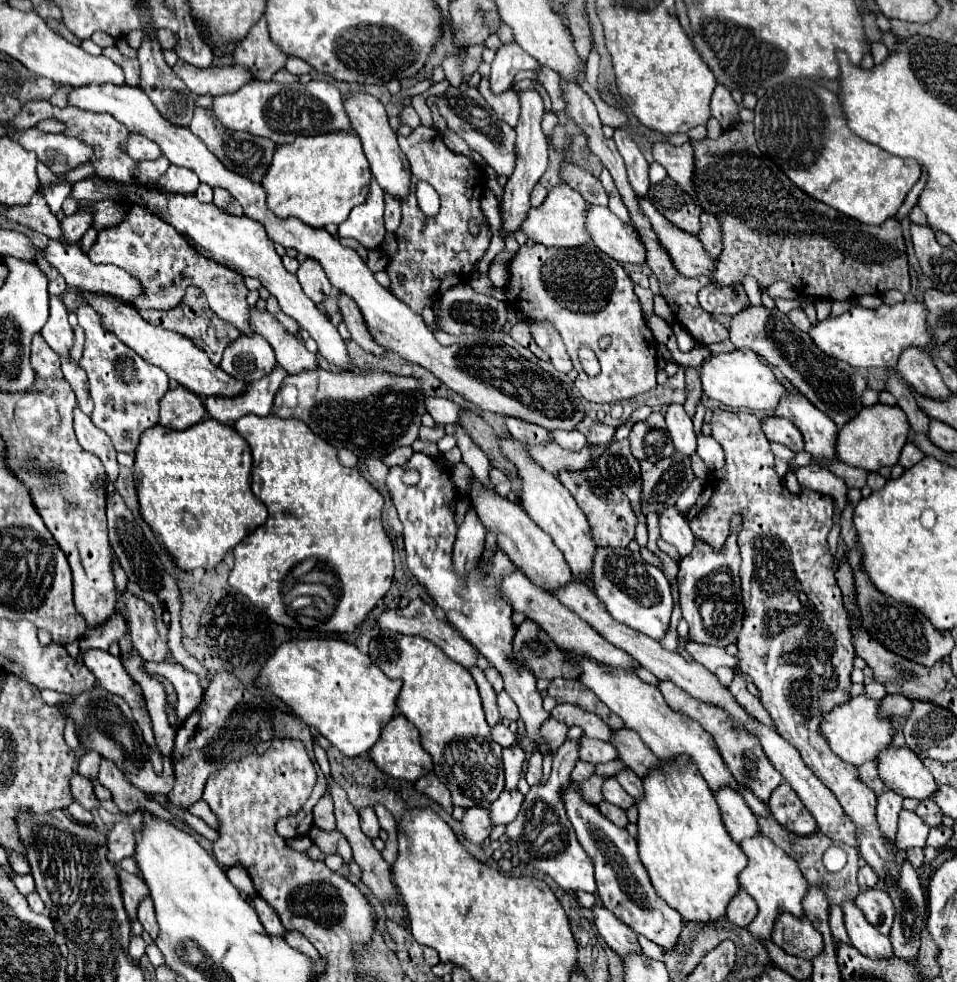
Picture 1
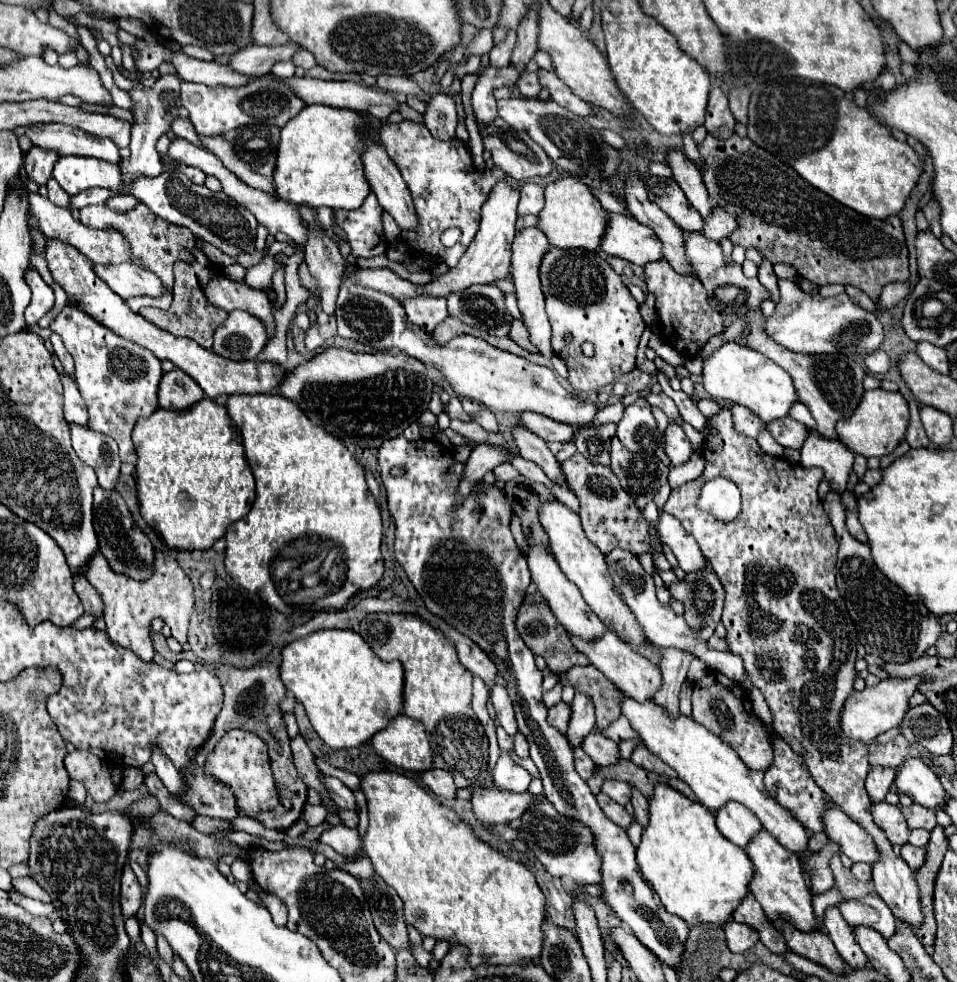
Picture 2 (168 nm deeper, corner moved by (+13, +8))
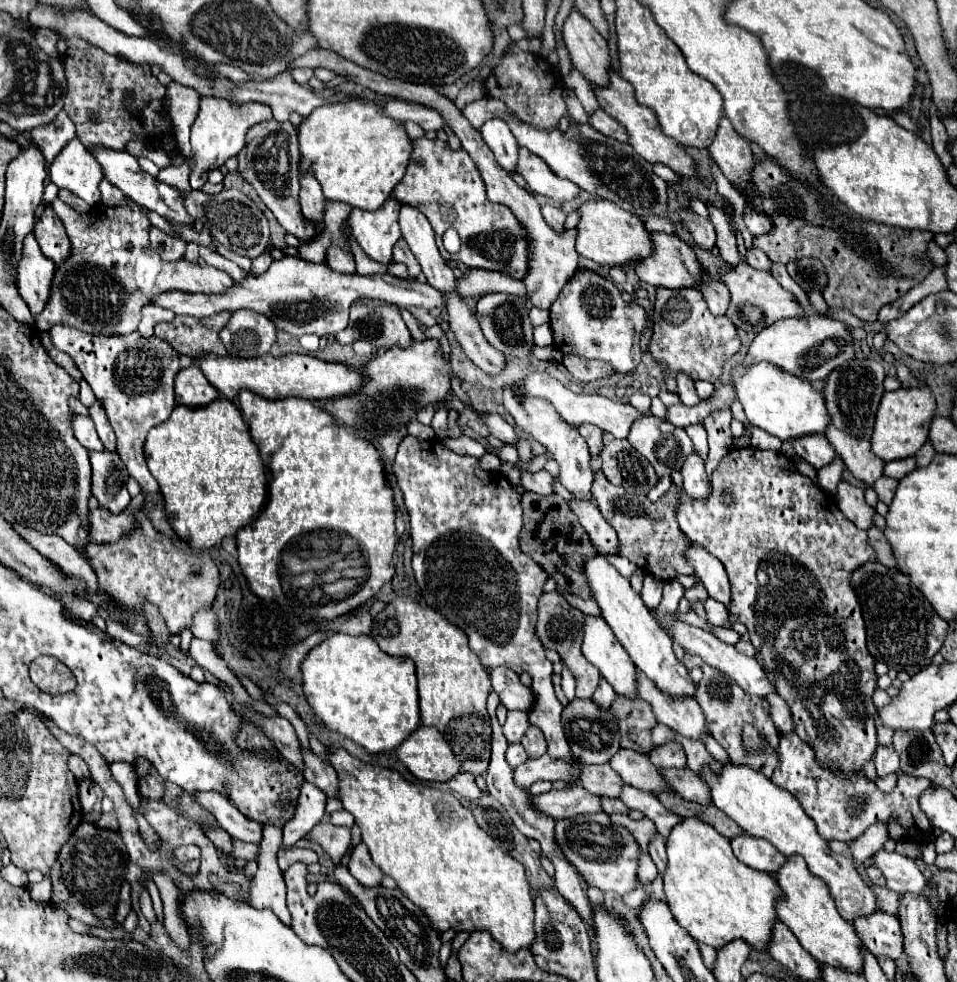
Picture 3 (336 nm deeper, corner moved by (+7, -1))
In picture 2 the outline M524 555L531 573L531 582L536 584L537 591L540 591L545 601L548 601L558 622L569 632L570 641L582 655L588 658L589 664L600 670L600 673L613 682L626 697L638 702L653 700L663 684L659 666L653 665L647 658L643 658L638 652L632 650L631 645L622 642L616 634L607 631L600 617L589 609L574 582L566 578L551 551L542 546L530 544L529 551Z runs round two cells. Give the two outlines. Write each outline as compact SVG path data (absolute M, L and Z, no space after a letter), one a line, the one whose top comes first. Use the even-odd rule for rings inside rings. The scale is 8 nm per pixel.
M530 544L529 551L524 555L529 573L531 573L531 582L536 584L537 591L540 591L541 597L545 601L548 601L552 613L556 616L558 622L566 628L569 635L576 635L576 638L584 639L586 642L593 642L593 639L601 638L601 635L607 631L606 626L600 621L600 617L593 614L592 610L589 609L574 582L566 578L551 551L544 549L542 546Z
M605 631L601 638L593 639L593 642L586 642L584 639L576 638L576 635L571 635L570 641L588 658L589 664L600 670L600 673L613 682L626 697L638 702L647 702L653 700L662 687L663 677L659 666L653 665L647 658L632 650L631 645L622 642L616 634Z

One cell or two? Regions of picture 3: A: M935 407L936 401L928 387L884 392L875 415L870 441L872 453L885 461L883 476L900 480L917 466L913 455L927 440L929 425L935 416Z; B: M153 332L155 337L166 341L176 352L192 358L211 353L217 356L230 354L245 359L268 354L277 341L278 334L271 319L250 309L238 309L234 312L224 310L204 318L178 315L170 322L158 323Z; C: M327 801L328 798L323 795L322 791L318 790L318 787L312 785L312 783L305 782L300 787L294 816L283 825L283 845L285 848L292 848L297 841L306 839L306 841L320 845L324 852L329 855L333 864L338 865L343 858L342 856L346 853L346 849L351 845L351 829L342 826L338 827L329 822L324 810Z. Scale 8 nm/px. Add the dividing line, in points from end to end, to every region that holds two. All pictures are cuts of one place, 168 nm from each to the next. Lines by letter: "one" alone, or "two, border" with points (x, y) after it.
A: two, border (912, 456), (905, 456), (885, 462)
B: two, border (232, 311), (229, 319), (218, 334), (227, 353)
C: two, border (326, 817), (319, 821), (303, 838)

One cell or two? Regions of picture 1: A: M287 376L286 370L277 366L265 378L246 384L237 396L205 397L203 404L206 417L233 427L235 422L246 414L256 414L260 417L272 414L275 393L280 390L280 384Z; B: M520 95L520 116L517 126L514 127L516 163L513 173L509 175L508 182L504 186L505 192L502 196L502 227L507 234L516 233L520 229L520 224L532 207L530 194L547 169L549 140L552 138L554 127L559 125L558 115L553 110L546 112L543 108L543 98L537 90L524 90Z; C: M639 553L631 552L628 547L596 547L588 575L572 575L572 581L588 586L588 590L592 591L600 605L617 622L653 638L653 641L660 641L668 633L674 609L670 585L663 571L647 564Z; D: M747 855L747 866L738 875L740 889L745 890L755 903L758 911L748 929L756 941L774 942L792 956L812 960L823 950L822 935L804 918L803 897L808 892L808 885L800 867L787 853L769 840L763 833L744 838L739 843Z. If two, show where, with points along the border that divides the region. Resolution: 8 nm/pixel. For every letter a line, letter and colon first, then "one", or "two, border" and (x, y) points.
A: one
B: two, border (545, 111), (542, 114), (540, 129), (548, 140)
C: one
D: two, border (803, 917), (789, 912), (781, 912), (773, 922), (769, 934), (770, 938)

